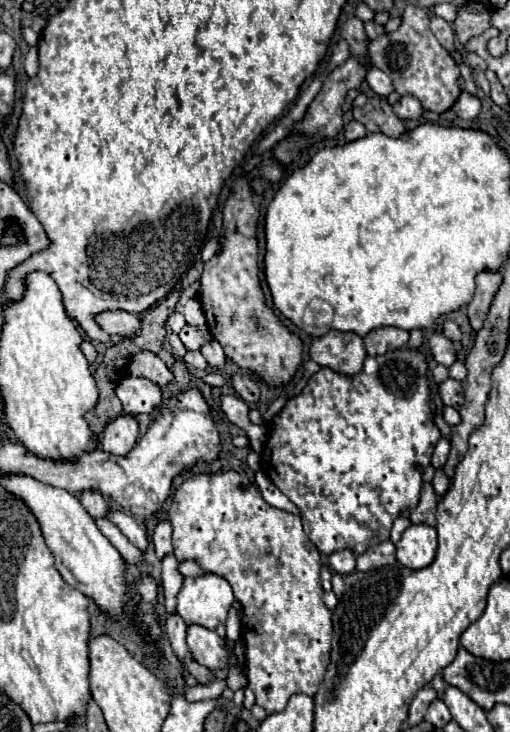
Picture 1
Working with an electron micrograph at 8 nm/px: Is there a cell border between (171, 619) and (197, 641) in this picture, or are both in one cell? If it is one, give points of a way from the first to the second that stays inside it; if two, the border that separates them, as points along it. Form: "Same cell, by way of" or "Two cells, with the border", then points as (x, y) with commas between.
Two cells, with the border (187, 625), (186, 642), (188, 645), (190, 658)

